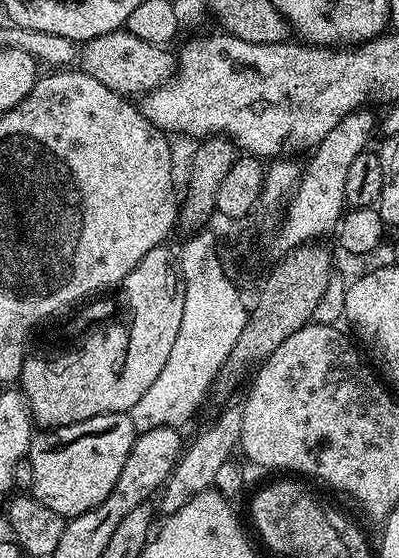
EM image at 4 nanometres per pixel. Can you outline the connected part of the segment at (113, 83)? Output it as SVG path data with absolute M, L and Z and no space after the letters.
M125 28L114 29L108 35L100 35L81 46L80 69L92 75L92 79L104 83L104 87L116 91L124 98L134 99L134 96L137 98L160 88L173 77L176 57L170 51L160 45L144 43L144 39L136 39L136 35L126 32Z

